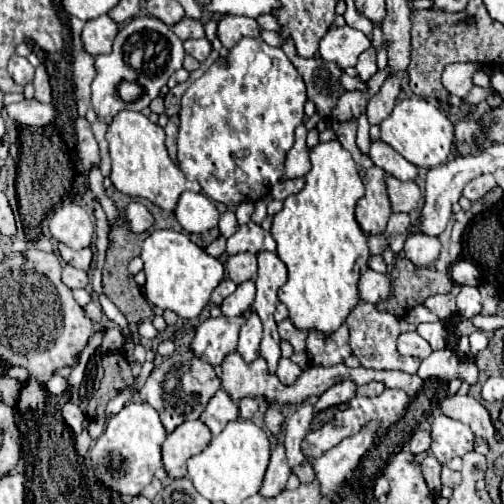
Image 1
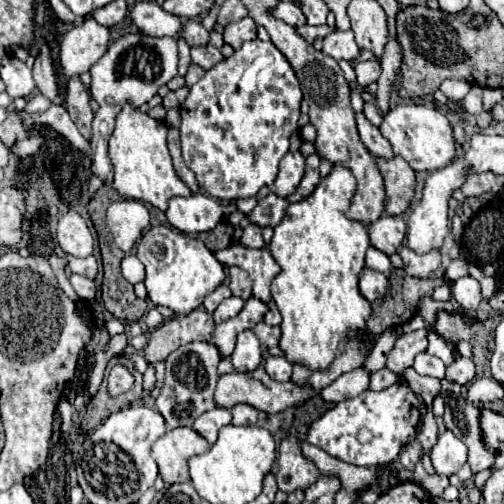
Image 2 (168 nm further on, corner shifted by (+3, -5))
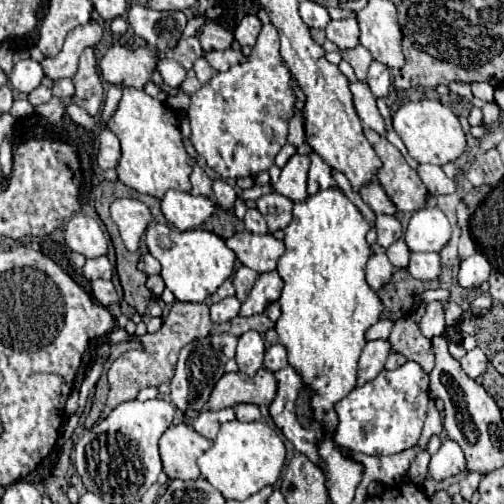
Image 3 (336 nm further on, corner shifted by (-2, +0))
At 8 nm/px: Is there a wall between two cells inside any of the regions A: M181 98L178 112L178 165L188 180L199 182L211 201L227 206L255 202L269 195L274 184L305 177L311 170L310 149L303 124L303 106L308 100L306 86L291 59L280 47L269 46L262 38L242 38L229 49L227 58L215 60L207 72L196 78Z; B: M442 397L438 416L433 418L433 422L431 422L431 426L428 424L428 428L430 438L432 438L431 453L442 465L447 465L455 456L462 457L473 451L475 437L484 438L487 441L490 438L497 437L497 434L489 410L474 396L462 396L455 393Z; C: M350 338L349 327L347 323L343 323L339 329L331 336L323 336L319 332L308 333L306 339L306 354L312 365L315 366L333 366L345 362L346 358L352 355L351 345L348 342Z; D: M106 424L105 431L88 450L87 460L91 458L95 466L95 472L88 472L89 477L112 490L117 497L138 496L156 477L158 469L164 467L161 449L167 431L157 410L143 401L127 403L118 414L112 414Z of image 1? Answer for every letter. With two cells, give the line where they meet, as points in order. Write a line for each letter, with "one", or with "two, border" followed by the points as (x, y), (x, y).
A: two, border (302, 123), (293, 132), (293, 143), (286, 152), (284, 159), (282, 180)
B: two, border (439, 412), (459, 419), (476, 436)
C: one
D: one

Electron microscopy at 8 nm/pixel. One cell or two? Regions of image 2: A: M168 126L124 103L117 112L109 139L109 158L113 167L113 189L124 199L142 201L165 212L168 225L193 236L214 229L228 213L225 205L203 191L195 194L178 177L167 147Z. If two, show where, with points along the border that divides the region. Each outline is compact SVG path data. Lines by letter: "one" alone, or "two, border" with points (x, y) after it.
A: two, border (193, 194), (174, 196), (168, 202), (165, 212)

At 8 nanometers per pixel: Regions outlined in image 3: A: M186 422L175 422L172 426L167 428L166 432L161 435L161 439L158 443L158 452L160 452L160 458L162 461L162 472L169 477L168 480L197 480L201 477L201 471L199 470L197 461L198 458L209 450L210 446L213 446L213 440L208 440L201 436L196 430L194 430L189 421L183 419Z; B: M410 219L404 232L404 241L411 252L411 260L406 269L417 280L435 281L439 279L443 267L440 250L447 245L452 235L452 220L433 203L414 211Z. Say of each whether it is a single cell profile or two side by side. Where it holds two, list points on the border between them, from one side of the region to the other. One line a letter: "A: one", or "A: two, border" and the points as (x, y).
A: one
B: two, border (411, 253), (417, 251), (436, 251), (439, 253)

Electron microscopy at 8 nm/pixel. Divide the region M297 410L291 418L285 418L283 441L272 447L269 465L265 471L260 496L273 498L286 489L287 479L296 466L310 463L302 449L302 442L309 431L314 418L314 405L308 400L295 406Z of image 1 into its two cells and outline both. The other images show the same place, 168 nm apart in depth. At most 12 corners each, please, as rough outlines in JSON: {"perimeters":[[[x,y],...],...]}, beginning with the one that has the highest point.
{"perimeters":[[[308,400],[285,418],[283,447],[290,469],[310,463],[302,442],[314,418]],[[283,443],[272,447],[260,496],[283,492],[292,469]]]}

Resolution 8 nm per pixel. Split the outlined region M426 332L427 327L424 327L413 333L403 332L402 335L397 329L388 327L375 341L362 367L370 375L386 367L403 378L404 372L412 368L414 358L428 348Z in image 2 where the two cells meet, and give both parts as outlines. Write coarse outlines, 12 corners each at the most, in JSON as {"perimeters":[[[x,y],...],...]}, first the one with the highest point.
{"perimeters":[[[395,328],[385,329],[375,341],[362,367],[374,374],[398,339]],[[427,327],[400,332],[386,359],[399,378],[428,348]]]}

